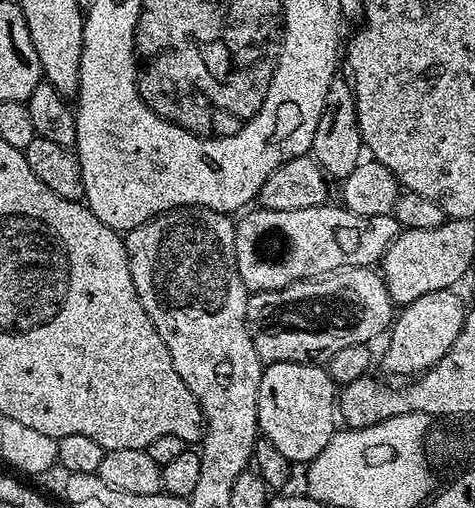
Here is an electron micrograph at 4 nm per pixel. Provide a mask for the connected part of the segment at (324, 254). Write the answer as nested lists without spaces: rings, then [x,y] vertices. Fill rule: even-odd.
[[[333,205],[295,208],[295,212],[256,208],[242,213],[235,222],[235,264],[246,290],[256,292],[287,288],[296,282],[306,282],[308,278],[323,278],[336,270],[346,270],[348,266],[376,267],[387,248],[391,248],[393,241],[400,236],[403,227],[392,214],[359,216],[346,210],[344,205]]]

